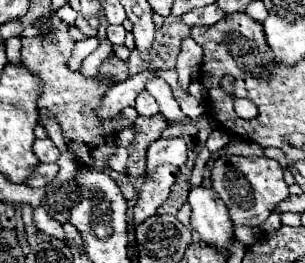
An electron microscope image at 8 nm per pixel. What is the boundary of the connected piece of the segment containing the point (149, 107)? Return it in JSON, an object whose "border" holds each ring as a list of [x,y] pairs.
{"border":[[[142,91],[138,97],[136,97],[136,111],[140,113],[140,115],[146,115],[146,117],[150,117],[150,115],[156,115],[156,113],[160,113],[160,109],[158,109],[158,105],[156,105],[156,99],[148,93],[148,91]]]}

